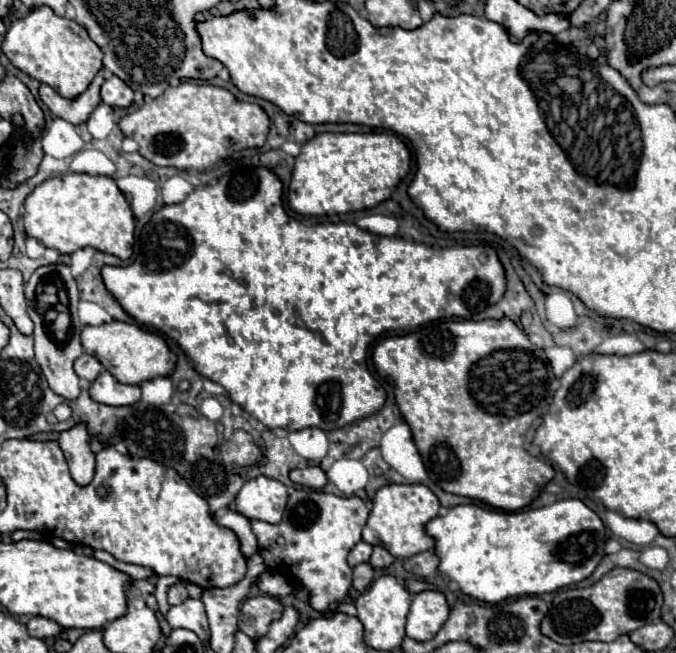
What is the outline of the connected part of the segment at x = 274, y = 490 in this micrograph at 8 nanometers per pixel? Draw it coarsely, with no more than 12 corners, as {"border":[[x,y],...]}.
{"border":[[259,475],[235,497],[247,519],[279,523],[287,487]]}

